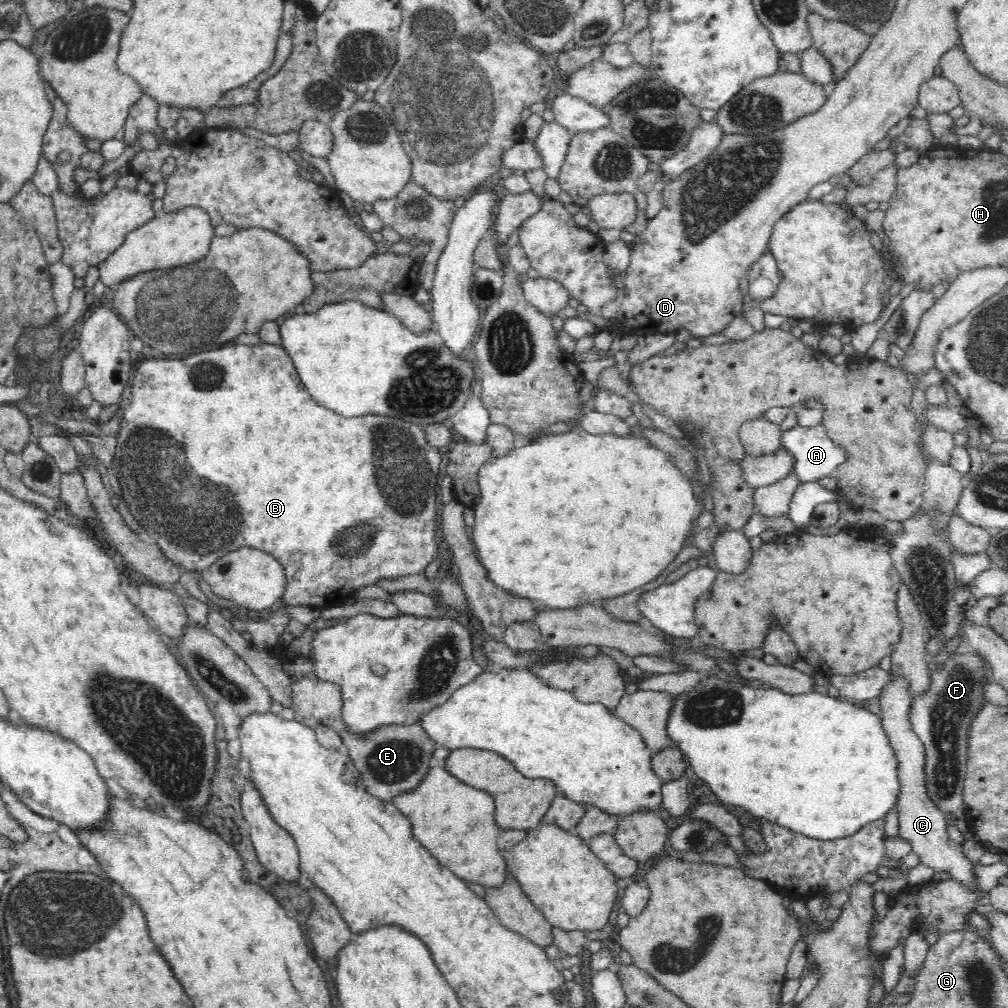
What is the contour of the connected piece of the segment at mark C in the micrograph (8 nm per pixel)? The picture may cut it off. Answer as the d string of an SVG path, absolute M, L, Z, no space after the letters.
M891 674L890 680L882 688L880 696L876 702L880 704L882 727L886 731L886 737L890 739L890 745L894 748L896 759L898 759L898 777L900 777L900 796L896 800L895 809L898 810L900 823L899 835L907 840L914 852L924 866L929 866L935 871L936 875L954 878L958 883L966 883L966 887L975 886L975 874L971 874L970 862L962 850L961 844L956 844L951 840L946 831L947 818L935 806L932 799L928 796L925 787L925 750L923 742L913 731L913 726L909 721L909 712L914 698L911 696L909 686L905 678L899 678Z

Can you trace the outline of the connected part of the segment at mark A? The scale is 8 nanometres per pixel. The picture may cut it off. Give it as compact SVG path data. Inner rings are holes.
M796 425L780 436L782 447L794 457L793 473L801 483L832 476L846 462L846 449L828 437L824 426Z

